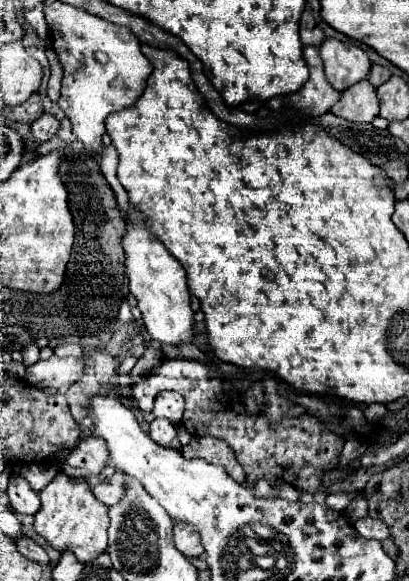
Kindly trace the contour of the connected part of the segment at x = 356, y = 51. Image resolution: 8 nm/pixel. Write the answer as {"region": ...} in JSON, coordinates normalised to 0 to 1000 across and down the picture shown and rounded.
{"region":[[[795,67],[790,77],[780,81],[780,91],[795,108],[800,139],[829,160],[853,153],[858,146],[888,139],[902,129],[907,105],[902,105],[897,91],[863,74]]]}

